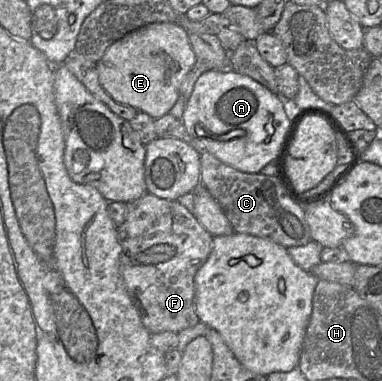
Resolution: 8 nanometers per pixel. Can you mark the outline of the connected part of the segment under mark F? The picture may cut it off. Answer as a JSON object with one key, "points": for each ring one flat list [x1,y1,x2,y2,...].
{"points":[[146,192,140,198,126,203,126,205,127,212,125,221,122,225,117,227,118,238,121,245,120,271,127,291,137,311,139,312,143,325,151,334,163,331,173,331,179,333,183,329,195,326,198,322,200,322,199,317,195,311,195,275,206,262,211,253,213,236,207,230,205,230,205,228,198,222,195,216,188,209,182,206,177,200,162,199]]}

